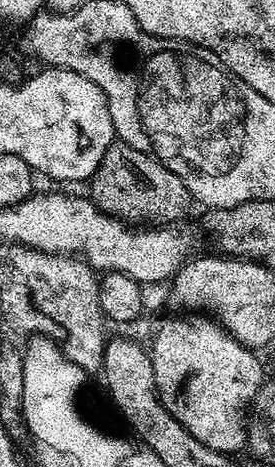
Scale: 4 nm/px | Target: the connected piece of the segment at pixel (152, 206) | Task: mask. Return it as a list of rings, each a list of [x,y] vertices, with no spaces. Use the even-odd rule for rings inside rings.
[[[114,144],[107,148],[99,168],[91,179],[92,201],[104,214],[112,214],[130,224],[169,224],[191,206],[189,190],[171,172],[149,154],[139,152],[124,144]]]

